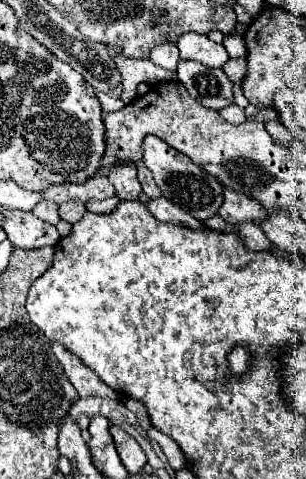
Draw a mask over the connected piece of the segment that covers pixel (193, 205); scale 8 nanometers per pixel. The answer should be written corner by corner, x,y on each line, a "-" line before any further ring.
147,136
143,142
143,162
153,172
153,178
157,186
163,190
163,196
169,198
173,204
181,206
199,220
207,220
209,216
217,214
219,206
223,204
223,186
219,184
219,180
215,180
215,176
195,166
185,154
167,146
157,136

